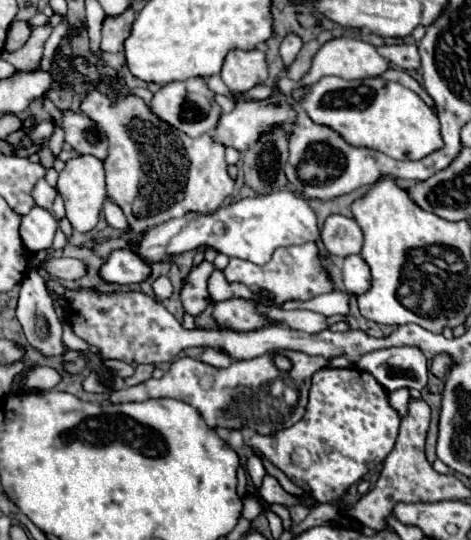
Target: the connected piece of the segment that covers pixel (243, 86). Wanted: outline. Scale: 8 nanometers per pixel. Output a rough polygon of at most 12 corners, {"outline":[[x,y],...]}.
{"outline":[[231,50],[223,82],[247,92],[267,78],[261,50]]}

